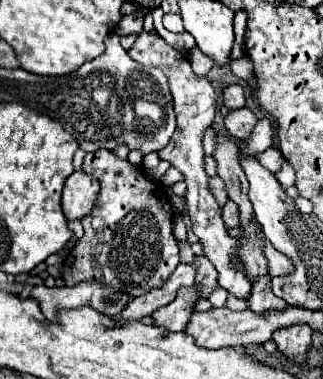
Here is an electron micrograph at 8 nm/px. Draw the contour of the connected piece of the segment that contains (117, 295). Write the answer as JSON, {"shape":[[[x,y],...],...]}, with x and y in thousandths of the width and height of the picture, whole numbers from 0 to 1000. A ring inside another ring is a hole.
{"shape":[[[248,744],[223,760],[111,755],[99,765],[99,786],[124,797],[124,818],[149,844],[167,844],[167,823],[186,813],[217,818],[217,813],[248,813],[248,807],[279,807],[316,828],[359,834],[409,797],[402,776],[384,776],[372,765],[353,765],[341,755],[297,749],[297,744]]]}

